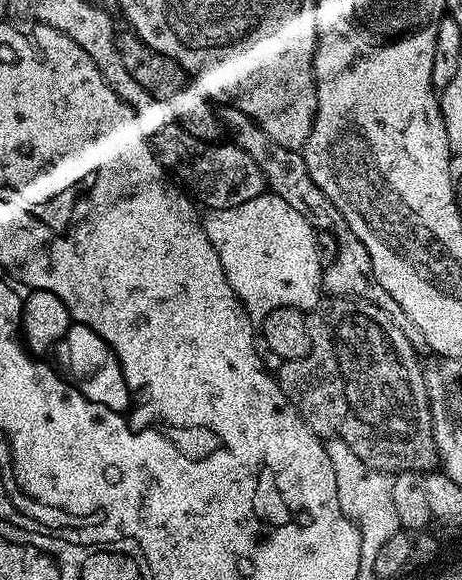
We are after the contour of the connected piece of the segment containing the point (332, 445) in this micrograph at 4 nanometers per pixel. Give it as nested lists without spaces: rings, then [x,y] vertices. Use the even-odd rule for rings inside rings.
[[[339,439],[329,440],[324,450],[326,455],[330,455],[330,467],[334,467],[334,483],[338,487],[340,509],[356,524],[356,530],[360,533],[360,560],[369,562],[401,526],[394,511],[389,474],[380,473],[362,463],[362,459],[358,459],[358,455],[354,455],[354,451],[350,451],[350,447],[346,447],[346,443]]]

